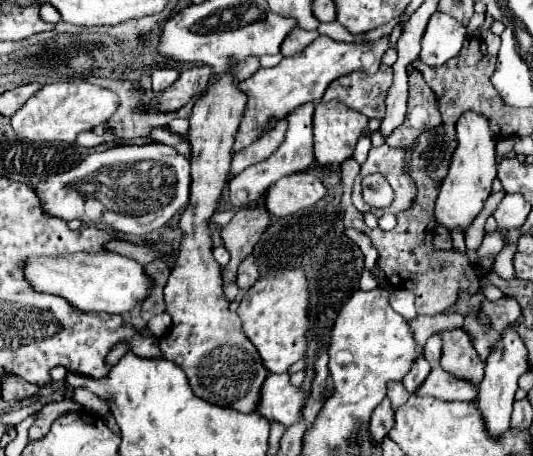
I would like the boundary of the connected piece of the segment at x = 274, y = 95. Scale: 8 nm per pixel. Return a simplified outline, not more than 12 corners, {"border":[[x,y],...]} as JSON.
{"border":[[388,39],[306,51],[238,83],[248,103],[234,151],[320,101],[328,83],[376,73]]}

